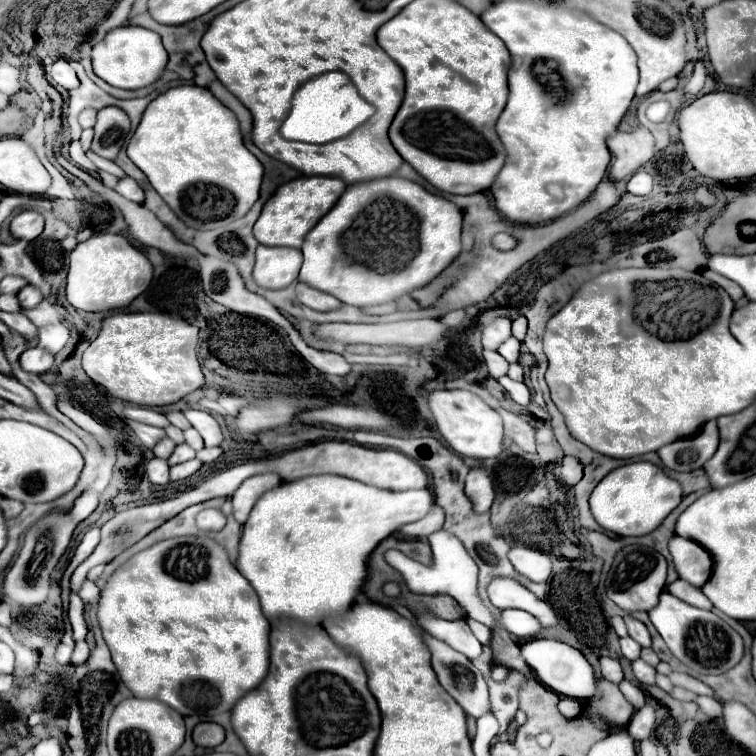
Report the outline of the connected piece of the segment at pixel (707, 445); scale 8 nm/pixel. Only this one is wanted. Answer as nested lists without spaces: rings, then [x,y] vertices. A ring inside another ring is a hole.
[[[708,421],[700,433],[694,437],[678,439],[670,445],[658,449],[662,463],[674,471],[694,471],[700,469],[718,449],[718,425],[716,421]]]

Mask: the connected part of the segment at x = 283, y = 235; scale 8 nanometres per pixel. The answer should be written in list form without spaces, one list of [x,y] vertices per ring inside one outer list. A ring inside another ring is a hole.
[[[298,177],[280,185],[264,205],[262,215],[254,225],[254,237],[262,245],[300,249],[306,233],[336,205],[344,189],[346,183],[338,181],[338,177]]]

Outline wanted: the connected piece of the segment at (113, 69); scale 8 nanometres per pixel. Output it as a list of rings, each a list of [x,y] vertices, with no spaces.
[[[116,27],[112,29],[100,43],[92,47],[92,69],[112,87],[120,89],[142,89],[152,85],[164,71],[168,63],[168,53],[162,45],[158,33],[148,31],[144,27]]]

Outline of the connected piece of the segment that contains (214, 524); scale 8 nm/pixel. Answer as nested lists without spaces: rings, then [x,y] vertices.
[[[204,509],[196,517],[196,525],[202,531],[222,531],[226,525],[226,515],[220,509]]]

